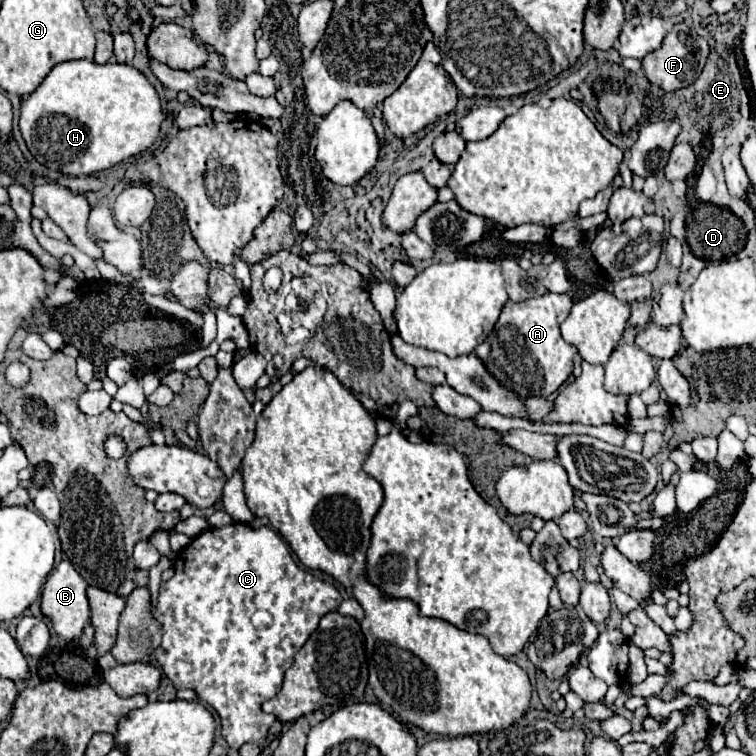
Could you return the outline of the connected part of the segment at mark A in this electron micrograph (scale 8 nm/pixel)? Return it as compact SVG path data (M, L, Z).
M544 293L522 303L508 301L494 331L474 353L506 389L520 397L550 397L574 371L574 355L578 351L560 335L560 325L570 315L570 309L572 299L564 293Z

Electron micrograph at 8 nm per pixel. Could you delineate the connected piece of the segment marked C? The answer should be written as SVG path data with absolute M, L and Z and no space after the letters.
M232 523L220 529L206 529L204 533L200 533L186 549L182 549L176 559L174 559L174 569L176 575L160 585L160 597L158 597L158 605L154 607L154 619L162 625L162 643L160 647L156 647L154 655L158 665L162 667L164 675L174 683L176 689L192 689L200 701L208 703L222 721L222 737L228 741L228 745L232 749L240 749L244 743L254 743L266 737L268 729L272 727L272 723L276 721L276 715L268 715L262 711L262 703L276 697L278 691L282 689L282 681L284 681L284 673L290 669L290 665L294 663L294 653L306 643L306 639L316 631L320 619L334 611L340 603L342 603L342 595L338 593L338 589L318 577L314 577L310 571L304 571L296 565L290 547L282 541L282 537L272 531L270 527L262 527L262 529L252 529L248 525L242 523Z

